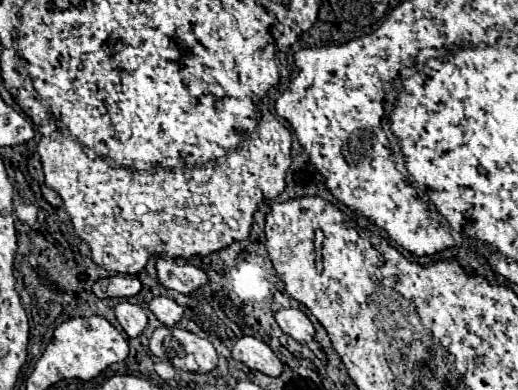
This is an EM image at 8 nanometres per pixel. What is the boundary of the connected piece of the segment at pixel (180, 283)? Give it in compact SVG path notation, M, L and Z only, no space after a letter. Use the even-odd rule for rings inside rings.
M158 256L156 272L158 272L158 282L164 288L170 288L182 294L192 294L194 290L210 282L208 272L202 266L176 264L174 258L166 258L166 256Z

